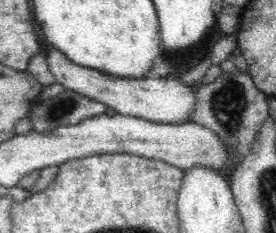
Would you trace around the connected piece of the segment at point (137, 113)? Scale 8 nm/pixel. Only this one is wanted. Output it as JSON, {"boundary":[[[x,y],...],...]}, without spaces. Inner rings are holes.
{"boundary":[[[51,47],[46,53],[51,73],[55,82],[64,90],[81,93],[83,97],[102,101],[113,109],[114,113],[123,113],[129,117],[142,117],[145,121],[177,122],[187,121],[191,117],[192,106],[195,105],[195,92],[190,86],[183,84],[178,78],[151,79],[150,77],[115,77],[111,73],[103,73],[99,69],[89,69],[67,59],[58,49]]]}

